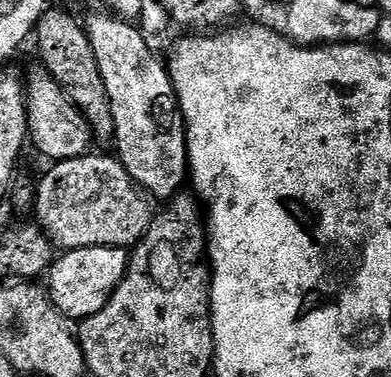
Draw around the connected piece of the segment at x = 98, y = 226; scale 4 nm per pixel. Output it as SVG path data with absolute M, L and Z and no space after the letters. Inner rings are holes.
M89 154L58 160L34 188L35 223L60 250L73 248L131 249L144 239L154 219L153 205L115 155Z

